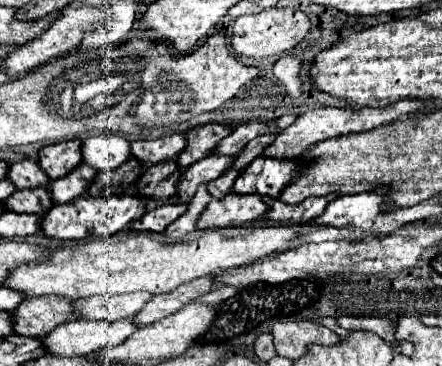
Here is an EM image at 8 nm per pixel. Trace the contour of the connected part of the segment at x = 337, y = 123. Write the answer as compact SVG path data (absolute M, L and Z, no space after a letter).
M395 102L395 106L383 106L383 110L375 110L371 106L363 106L361 110L353 108L335 108L335 106L321 106L311 112L305 112L297 118L297 122L285 130L279 132L275 142L263 152L263 156L271 158L297 158L303 154L303 150L309 150L311 146L327 140L327 138L337 138L345 136L351 132L367 132L375 126L395 122L399 118L407 118L409 114L415 114L415 110L423 110L423 102Z

